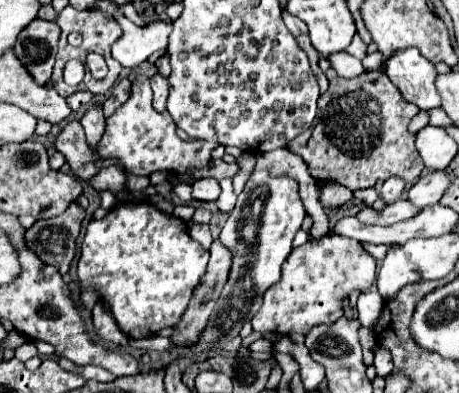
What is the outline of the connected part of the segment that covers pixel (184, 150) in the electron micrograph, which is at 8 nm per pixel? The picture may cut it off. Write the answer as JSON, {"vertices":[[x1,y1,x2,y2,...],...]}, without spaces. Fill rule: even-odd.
{"vertices":[[138,75,132,83,132,95,112,117,106,119,106,133,100,139,96,151,102,159,116,157,124,163,126,171,134,175,150,175,154,171,186,173,206,165,206,145,218,145,214,141,184,141,176,135,176,123,168,111,156,111,152,107,152,89,146,75]]}

